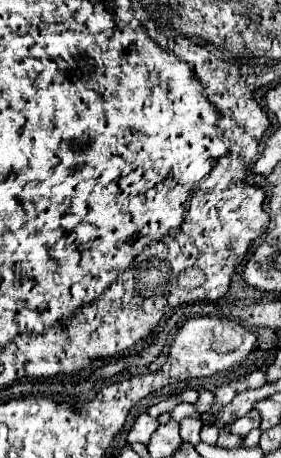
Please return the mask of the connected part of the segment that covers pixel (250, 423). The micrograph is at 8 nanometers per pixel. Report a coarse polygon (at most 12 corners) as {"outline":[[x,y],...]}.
{"outline":[[250,410],[230,424],[230,434],[246,436],[260,426],[260,412]]}

